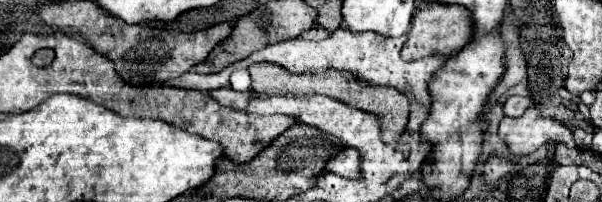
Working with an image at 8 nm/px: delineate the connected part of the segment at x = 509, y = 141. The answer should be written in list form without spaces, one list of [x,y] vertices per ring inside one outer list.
[[[536,107],[528,109],[518,119],[504,117],[498,135],[506,143],[510,155],[530,155],[538,151],[546,141],[556,141],[568,147],[576,147],[572,131],[556,119],[542,117]]]

